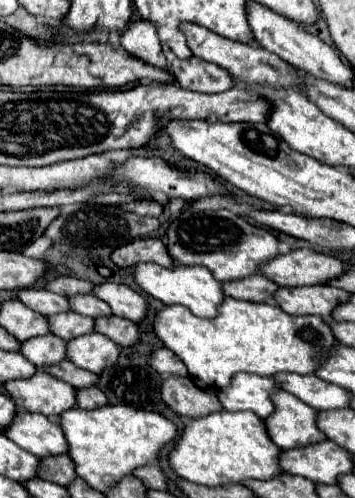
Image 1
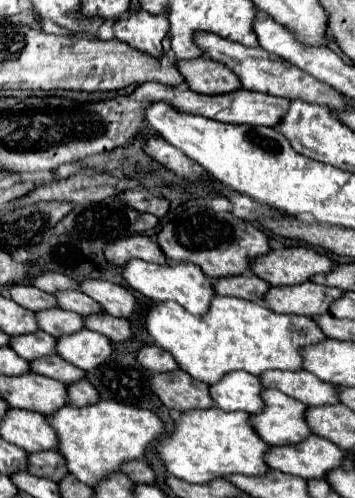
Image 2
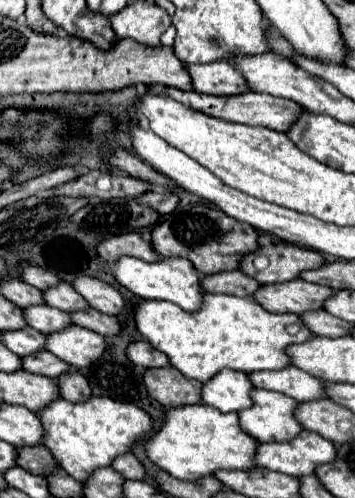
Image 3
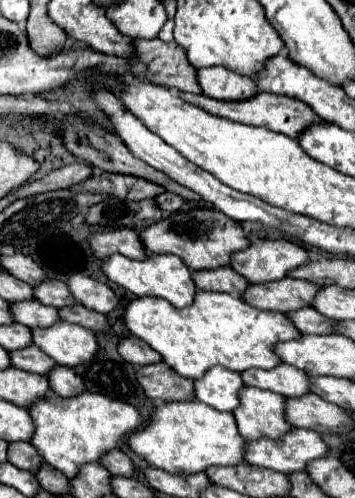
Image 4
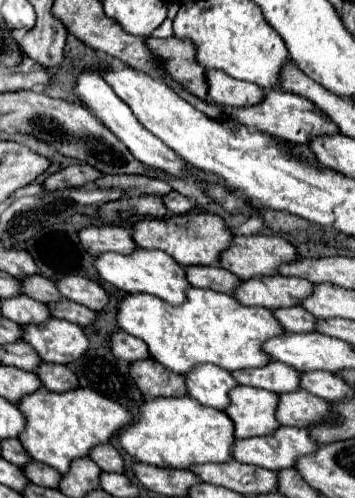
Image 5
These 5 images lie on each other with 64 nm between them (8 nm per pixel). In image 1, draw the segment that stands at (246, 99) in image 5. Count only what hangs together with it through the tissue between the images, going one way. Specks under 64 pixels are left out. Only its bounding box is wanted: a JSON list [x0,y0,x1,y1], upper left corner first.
[170,56,232,94]

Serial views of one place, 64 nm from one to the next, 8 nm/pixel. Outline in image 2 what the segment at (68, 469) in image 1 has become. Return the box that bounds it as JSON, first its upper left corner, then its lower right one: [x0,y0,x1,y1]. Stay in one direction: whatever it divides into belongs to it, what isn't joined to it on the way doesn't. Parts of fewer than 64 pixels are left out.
[28,452,68,482]

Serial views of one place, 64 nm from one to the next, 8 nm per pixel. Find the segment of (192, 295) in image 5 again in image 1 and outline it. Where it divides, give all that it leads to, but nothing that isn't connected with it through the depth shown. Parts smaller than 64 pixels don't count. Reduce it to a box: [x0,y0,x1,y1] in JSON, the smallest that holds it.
[154,298,338,390]

